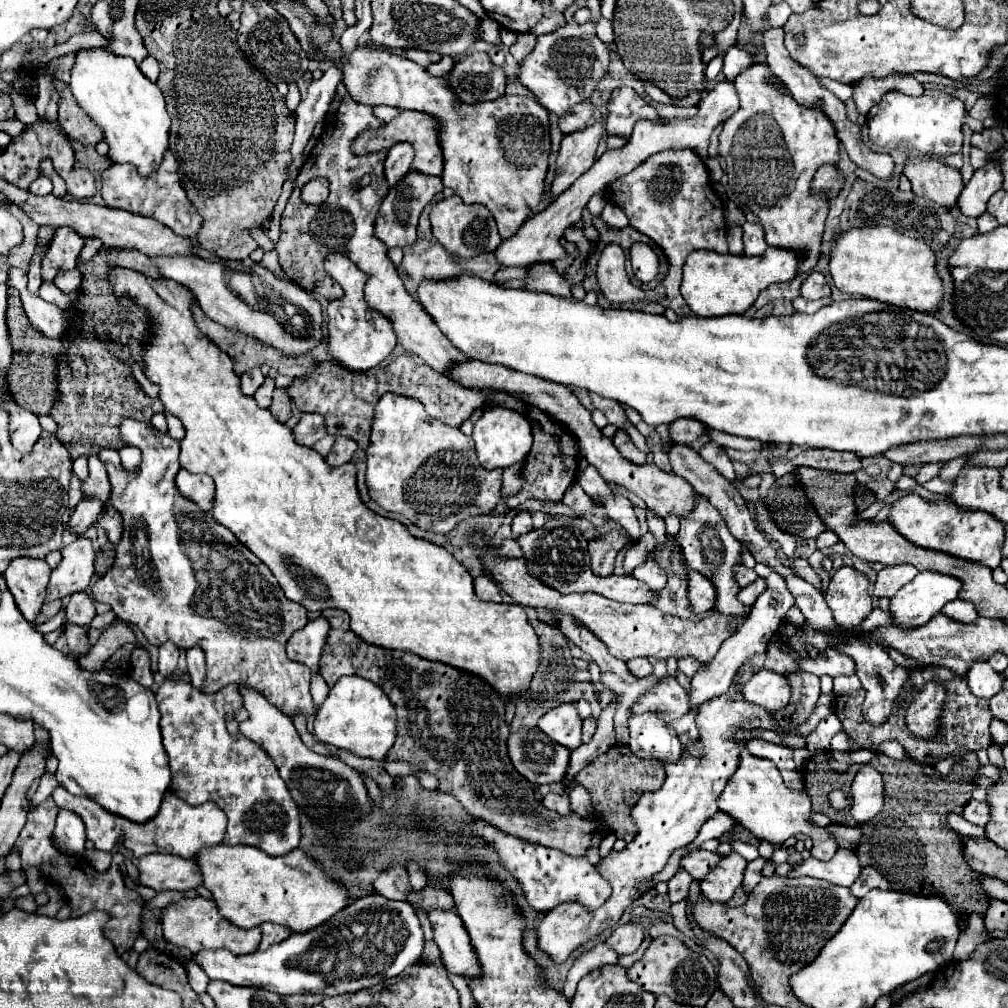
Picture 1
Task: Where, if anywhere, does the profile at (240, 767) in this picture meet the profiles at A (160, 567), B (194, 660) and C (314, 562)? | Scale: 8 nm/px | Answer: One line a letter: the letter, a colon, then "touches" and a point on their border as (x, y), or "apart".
A: touches (218, 689)
B: touches (194, 686)
C: apart

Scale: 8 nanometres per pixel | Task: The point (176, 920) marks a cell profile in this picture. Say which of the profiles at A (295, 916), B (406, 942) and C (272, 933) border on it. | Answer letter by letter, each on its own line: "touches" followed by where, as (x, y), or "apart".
A: touches (231, 921)
B: touches (225, 949)
C: touches (261, 937)

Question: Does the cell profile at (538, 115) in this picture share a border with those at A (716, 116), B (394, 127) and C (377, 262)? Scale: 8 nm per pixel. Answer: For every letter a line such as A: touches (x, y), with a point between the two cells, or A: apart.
A: touches (516, 232)
B: touches (438, 133)
C: touches (354, 98)

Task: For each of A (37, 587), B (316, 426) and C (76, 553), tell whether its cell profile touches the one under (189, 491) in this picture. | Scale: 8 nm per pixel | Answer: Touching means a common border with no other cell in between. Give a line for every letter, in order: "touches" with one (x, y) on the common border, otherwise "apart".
A: apart
B: apart
C: apart

